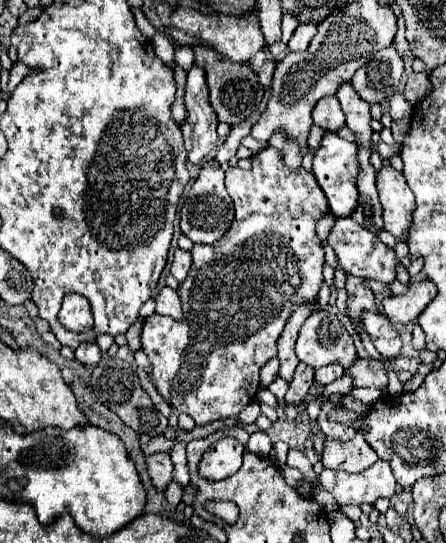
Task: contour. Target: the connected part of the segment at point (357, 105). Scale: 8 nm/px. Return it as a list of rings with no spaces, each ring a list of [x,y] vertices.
[[[341,81],[337,99],[341,103],[341,109],[347,117],[347,127],[357,133],[357,143],[369,147],[371,145],[371,115],[369,115],[369,105],[355,93],[349,81]]]

